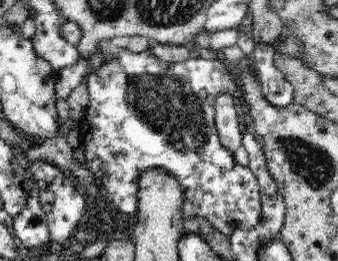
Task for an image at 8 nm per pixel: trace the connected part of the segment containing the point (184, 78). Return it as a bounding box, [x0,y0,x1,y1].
[78,39,262,235]

